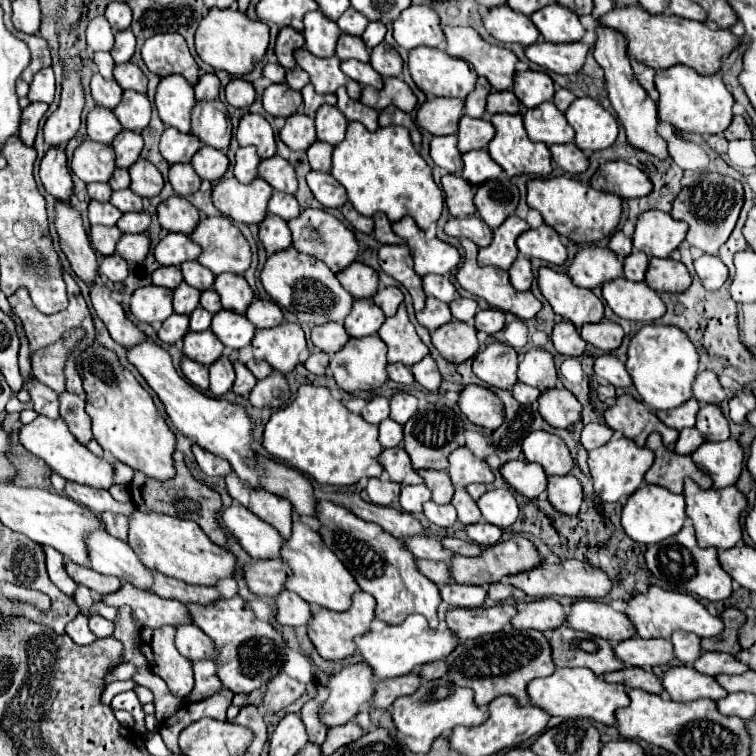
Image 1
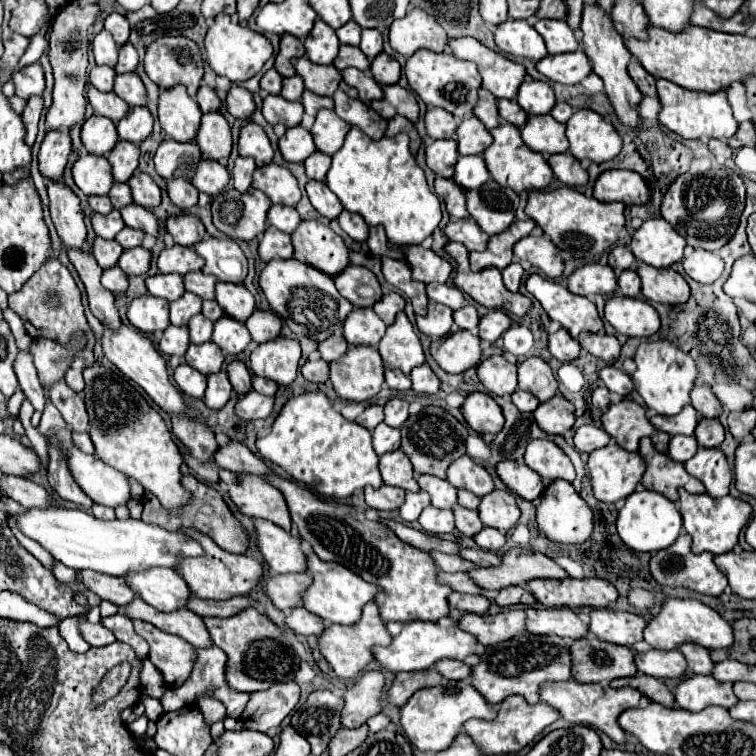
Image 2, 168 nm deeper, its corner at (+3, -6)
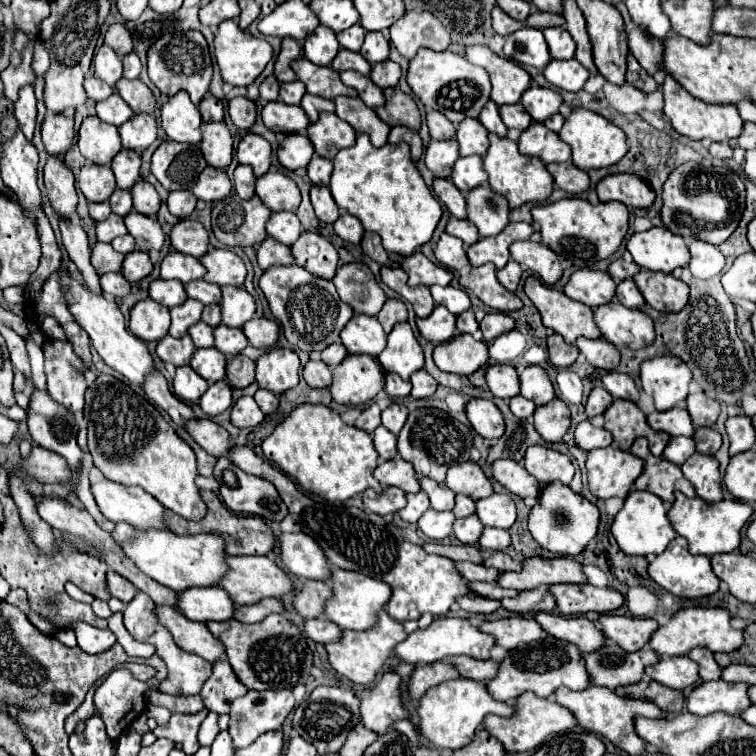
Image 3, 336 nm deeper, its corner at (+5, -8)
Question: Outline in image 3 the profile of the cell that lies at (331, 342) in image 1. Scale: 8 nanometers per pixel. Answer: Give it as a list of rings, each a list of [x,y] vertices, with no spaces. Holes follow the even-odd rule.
[[[331,344],[329,348],[325,348],[321,352],[321,360],[329,366],[329,368],[335,368],[339,362],[343,362],[343,358],[347,356],[347,350],[343,348],[343,344]]]

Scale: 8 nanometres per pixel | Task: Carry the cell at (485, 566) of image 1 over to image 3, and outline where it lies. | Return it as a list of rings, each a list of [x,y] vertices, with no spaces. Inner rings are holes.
[[[529,558],[523,562],[521,572],[503,572],[497,580],[503,588],[515,590],[533,590],[537,586],[551,586],[561,582],[587,584],[583,566],[573,558]]]

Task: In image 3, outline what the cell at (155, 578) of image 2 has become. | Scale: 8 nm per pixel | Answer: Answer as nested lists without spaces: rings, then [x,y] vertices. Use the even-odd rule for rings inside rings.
[[[219,586],[209,588],[189,588],[179,594],[177,608],[189,618],[197,622],[225,622],[233,618],[235,602],[227,592]]]

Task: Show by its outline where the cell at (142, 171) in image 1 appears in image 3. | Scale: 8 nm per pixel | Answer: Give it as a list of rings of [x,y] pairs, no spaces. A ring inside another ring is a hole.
[[[139,180],[133,188],[131,188],[131,196],[133,196],[133,208],[139,212],[139,214],[145,214],[145,216],[155,216],[159,212],[159,206],[161,206],[161,198],[157,194],[157,190],[145,182],[145,180]]]

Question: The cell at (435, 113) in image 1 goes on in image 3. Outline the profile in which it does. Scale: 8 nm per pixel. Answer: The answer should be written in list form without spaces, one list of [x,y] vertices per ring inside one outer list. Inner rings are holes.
[[[429,112],[427,126],[433,140],[447,140],[455,136],[455,126],[441,112]]]

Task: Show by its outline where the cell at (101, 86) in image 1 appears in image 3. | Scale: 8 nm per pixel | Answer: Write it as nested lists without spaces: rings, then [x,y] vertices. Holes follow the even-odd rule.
[[[111,94],[107,100],[97,102],[97,116],[113,126],[121,126],[133,116],[133,110],[121,100],[119,94]]]

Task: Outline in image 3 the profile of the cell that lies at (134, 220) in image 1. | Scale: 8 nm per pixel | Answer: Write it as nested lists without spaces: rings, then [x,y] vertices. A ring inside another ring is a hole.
[[[125,234],[125,236],[115,238],[115,240],[111,242],[111,246],[113,246],[117,252],[121,252],[121,254],[129,254],[129,252],[135,250],[135,240],[133,240],[131,234]]]

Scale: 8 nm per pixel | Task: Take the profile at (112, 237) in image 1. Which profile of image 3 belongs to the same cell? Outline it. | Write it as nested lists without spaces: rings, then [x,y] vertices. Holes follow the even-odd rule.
[[[97,242],[95,248],[91,250],[91,264],[99,276],[103,276],[107,272],[119,272],[123,258],[125,258],[123,254],[115,252],[113,246],[105,244],[105,242]]]

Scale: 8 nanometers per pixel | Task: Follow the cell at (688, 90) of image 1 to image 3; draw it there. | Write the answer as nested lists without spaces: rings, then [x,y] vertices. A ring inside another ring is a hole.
[[[665,76],[663,96],[665,96],[665,114],[669,116],[671,126],[683,136],[689,136],[693,140],[711,138],[713,142],[727,142],[727,140],[737,138],[741,134],[743,120],[741,120],[741,116],[737,112],[737,106],[731,106],[731,104],[721,106],[721,104],[701,102],[699,98],[691,96],[673,76]]]

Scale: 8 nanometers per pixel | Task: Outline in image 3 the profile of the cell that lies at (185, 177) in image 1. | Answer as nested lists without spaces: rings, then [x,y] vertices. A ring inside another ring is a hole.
[[[189,190],[169,192],[167,206],[169,206],[169,212],[177,218],[187,218],[195,210],[195,204],[197,204],[197,198]]]

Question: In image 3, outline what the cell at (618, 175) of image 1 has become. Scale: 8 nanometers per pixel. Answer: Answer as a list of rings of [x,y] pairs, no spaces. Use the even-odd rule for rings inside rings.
[[[609,174],[597,184],[601,202],[623,202],[629,208],[649,208],[655,200],[655,190],[637,174]]]

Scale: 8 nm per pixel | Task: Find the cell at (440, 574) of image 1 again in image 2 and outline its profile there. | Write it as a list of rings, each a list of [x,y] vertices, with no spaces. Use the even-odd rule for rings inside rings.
[[[439,572],[437,574],[437,582],[449,586],[451,590],[463,592],[463,594],[483,594],[483,590],[467,574],[463,574],[463,572],[455,572],[455,574]]]

